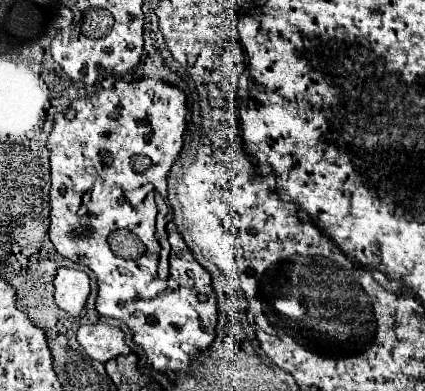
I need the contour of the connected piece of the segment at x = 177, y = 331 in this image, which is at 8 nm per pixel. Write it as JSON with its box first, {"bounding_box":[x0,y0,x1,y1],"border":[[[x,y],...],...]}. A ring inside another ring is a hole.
{"bounding_box":[48,77,218,371],"border":[[[106,77],[94,95],[76,99],[72,103],[72,111],[74,111],[72,119],[66,119],[66,117],[54,119],[54,127],[48,141],[50,173],[52,173],[50,239],[58,253],[62,253],[74,263],[90,267],[96,273],[98,313],[104,317],[122,319],[132,329],[134,341],[144,349],[146,357],[152,359],[154,369],[184,371],[184,367],[192,363],[192,357],[186,349],[194,347],[198,351],[206,351],[206,347],[214,339],[214,327],[216,327],[216,317],[218,317],[210,275],[194,259],[192,251],[186,247],[184,239],[172,227],[172,223],[166,225],[168,241],[172,247],[170,275],[168,279],[158,277],[158,239],[156,239],[158,209],[154,201],[154,191],[166,189],[166,175],[182,149],[182,135],[186,129],[186,97],[178,87],[162,79],[124,81],[118,77]],[[146,183],[152,183],[154,189],[138,205],[132,205],[128,199],[128,193]],[[84,193],[90,193],[90,201],[88,201],[88,213],[80,217],[78,209],[82,205]],[[122,227],[136,233],[140,241],[146,245],[146,253],[136,261],[120,261],[108,247],[108,241],[106,241],[108,233]]]}

